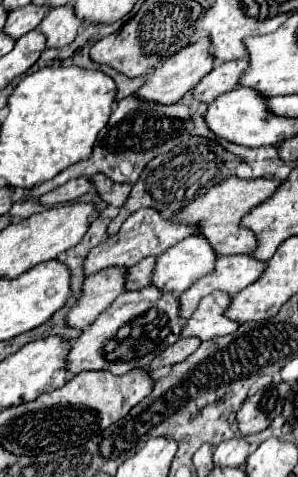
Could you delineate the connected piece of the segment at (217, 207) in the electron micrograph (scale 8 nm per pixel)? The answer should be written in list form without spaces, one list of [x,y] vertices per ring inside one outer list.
[[[229,177],[227,181],[223,181],[221,185],[213,185],[213,189],[209,189],[209,193],[205,193],[203,197],[197,197],[197,201],[191,201],[185,209],[181,209],[177,215],[171,217],[171,221],[183,223],[189,221],[189,225],[197,225],[199,227],[199,235],[203,235],[209,245],[213,245],[213,249],[217,249],[217,255],[239,255],[239,253],[251,253],[255,251],[255,235],[249,229],[243,229],[239,225],[241,217],[245,213],[249,213],[253,207],[257,207],[259,203],[263,203],[265,199],[269,199],[275,189],[279,187],[279,179],[251,179],[251,181],[243,181],[237,177]]]

